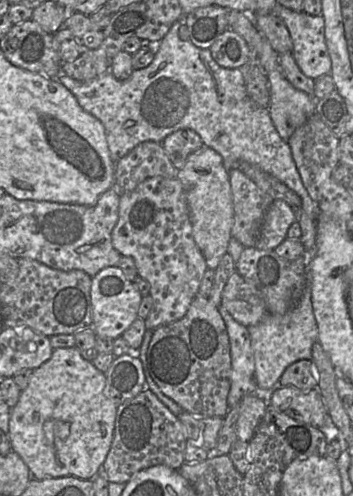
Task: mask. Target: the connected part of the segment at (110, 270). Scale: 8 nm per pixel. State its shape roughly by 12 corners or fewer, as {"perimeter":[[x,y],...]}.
{"perimeter":[[118,266],[91,282],[92,328],[116,339],[143,296]]}

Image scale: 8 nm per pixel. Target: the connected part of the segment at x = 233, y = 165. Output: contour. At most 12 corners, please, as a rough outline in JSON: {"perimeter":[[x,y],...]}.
{"perimeter":[[178,35],[126,80],[57,81],[103,123],[115,163],[191,129],[228,171],[250,164],[320,209],[240,68]]}

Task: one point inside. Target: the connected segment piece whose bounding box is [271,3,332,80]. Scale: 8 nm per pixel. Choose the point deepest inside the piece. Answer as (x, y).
(307, 32)

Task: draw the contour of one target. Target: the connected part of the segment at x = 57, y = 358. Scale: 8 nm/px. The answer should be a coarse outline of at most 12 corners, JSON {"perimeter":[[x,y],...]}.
{"perimeter":[[77,347],[53,349],[10,410],[31,478],[93,480],[117,407]]}

